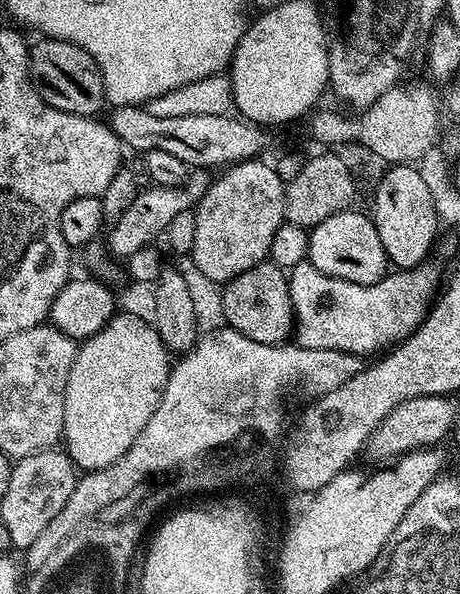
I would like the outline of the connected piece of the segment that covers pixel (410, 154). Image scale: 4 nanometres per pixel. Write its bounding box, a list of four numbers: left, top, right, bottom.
[357,82,443,164]

